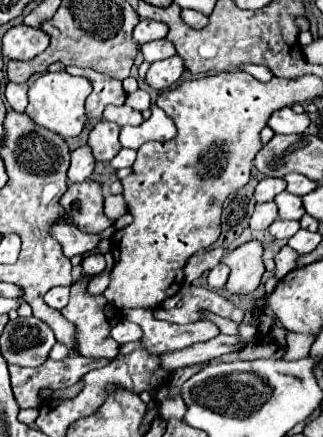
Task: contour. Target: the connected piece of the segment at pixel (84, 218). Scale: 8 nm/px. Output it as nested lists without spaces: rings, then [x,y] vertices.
[[[93,180],[71,184],[59,202],[73,220],[73,226],[77,226],[85,234],[101,234],[113,224],[103,214],[101,184]]]

